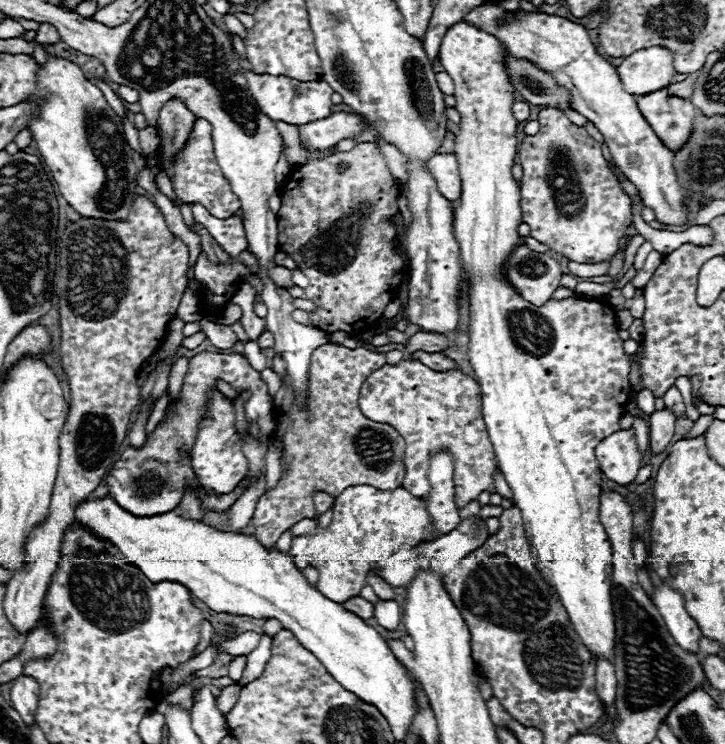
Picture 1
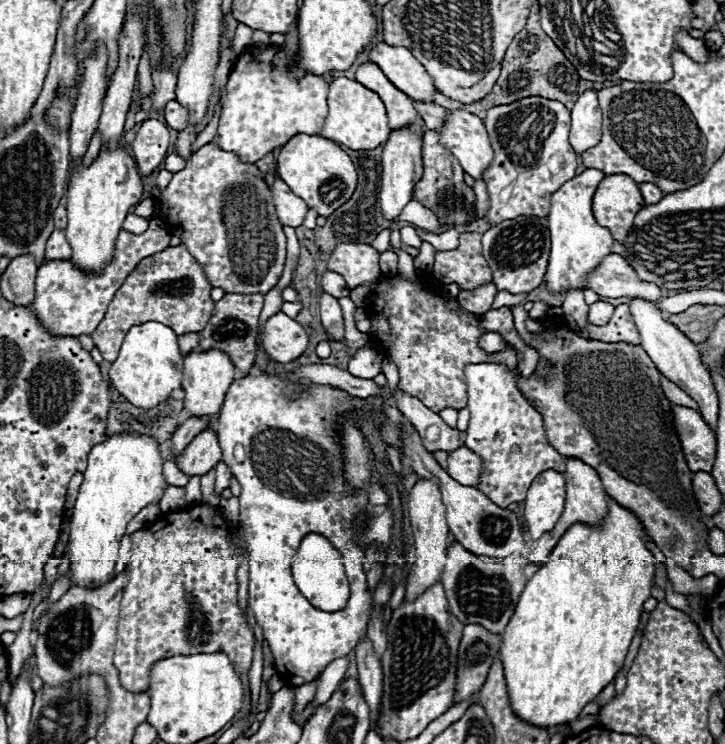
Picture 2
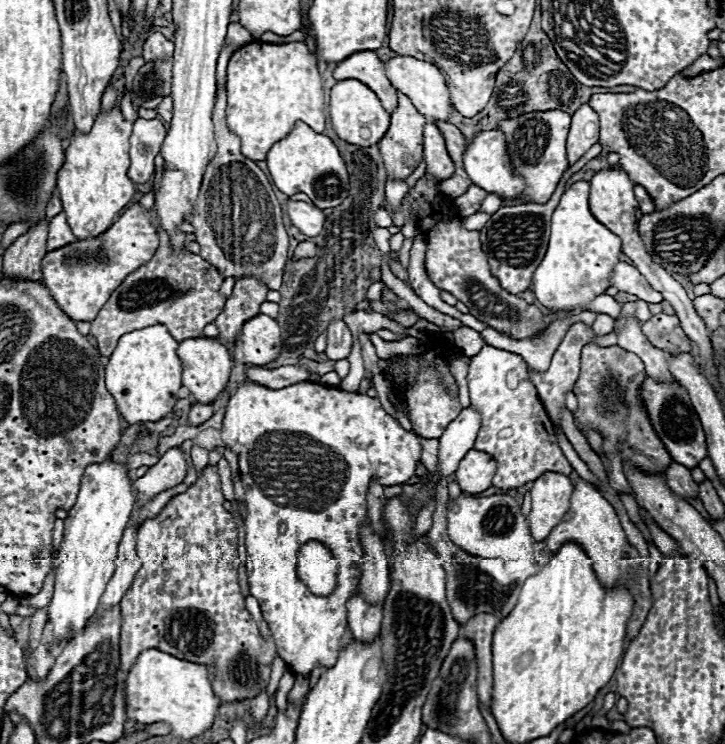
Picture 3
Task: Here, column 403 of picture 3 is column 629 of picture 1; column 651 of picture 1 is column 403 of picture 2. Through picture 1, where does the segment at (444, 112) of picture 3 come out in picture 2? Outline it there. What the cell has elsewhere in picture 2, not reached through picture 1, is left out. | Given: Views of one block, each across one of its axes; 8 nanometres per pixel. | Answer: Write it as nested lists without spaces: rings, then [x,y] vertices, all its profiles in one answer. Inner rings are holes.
[[[374,44],[370,62],[386,74],[386,78],[416,102],[434,102],[436,86],[426,68],[402,46]]]

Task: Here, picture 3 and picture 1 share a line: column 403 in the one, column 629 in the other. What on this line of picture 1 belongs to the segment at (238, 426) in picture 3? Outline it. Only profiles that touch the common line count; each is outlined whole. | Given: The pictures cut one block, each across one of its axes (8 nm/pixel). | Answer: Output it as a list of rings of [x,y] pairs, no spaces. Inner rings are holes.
[[[618,430],[604,438],[596,446],[596,458],[608,480],[622,486],[634,482],[642,466],[642,452],[638,450],[634,430]]]

